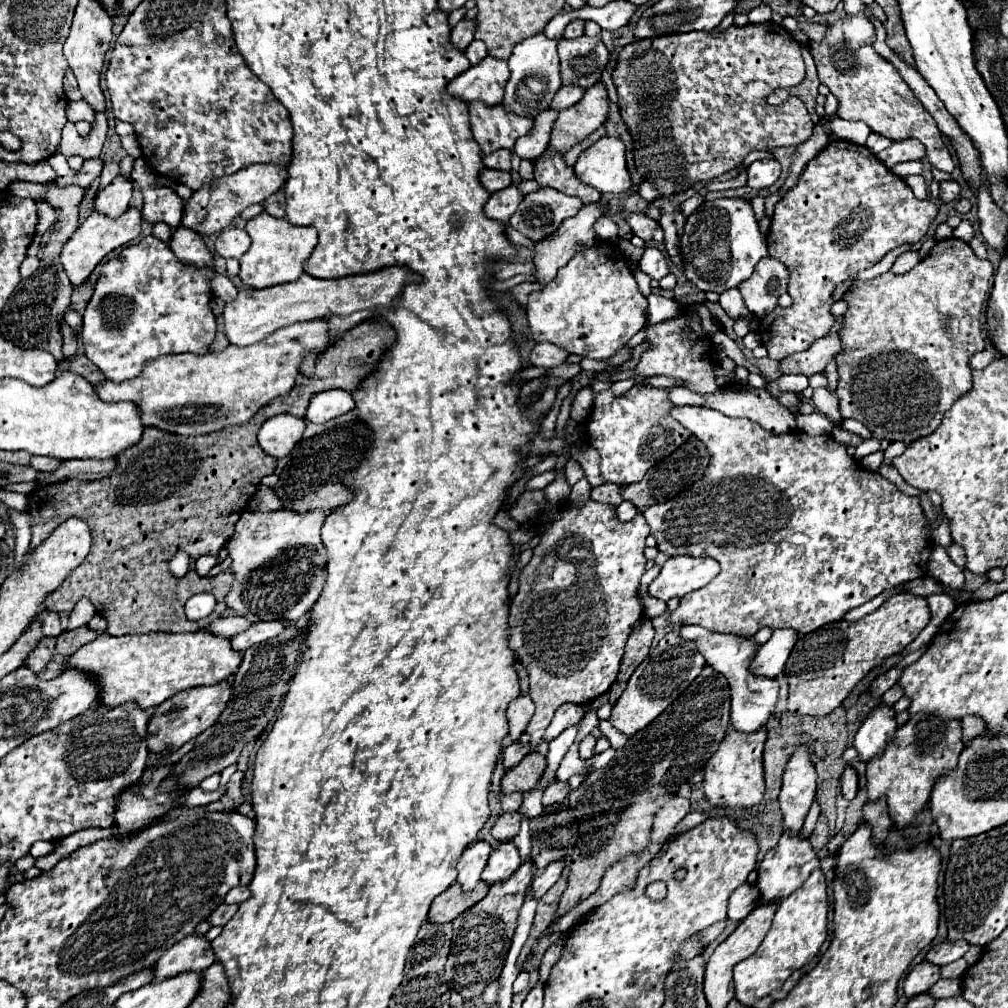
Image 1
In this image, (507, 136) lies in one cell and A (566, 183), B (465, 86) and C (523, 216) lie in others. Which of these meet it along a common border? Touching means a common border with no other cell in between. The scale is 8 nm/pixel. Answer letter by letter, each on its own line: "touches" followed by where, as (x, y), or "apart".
A: apart
B: touches (484, 103)
C: apart

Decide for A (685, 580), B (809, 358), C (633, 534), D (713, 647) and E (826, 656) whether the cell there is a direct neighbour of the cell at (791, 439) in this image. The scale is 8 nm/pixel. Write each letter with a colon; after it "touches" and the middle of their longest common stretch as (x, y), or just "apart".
A: touches (698, 556)
B: apart
C: touches (646, 522)
D: touches (715, 631)
E: touches (820, 626)

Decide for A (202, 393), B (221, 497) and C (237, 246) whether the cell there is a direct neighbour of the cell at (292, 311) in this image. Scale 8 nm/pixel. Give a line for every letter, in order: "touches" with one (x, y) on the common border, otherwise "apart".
A: touches (281, 327)
B: touches (349, 329)
C: apart

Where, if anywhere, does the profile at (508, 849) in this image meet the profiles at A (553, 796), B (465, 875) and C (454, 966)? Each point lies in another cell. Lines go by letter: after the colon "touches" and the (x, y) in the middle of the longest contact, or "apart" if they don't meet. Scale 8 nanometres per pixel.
A: apart
B: touches (486, 864)
C: touches (508, 878)

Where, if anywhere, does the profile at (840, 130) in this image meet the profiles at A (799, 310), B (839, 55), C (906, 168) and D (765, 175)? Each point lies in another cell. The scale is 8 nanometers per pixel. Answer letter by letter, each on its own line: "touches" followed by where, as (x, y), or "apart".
A: touches (849, 141)
B: touches (856, 120)
C: apart
D: apart

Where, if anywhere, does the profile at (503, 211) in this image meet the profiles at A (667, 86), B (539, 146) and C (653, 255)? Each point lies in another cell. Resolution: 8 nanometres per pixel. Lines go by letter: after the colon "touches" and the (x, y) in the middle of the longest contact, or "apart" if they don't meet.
A: apart
B: apart
C: apart

